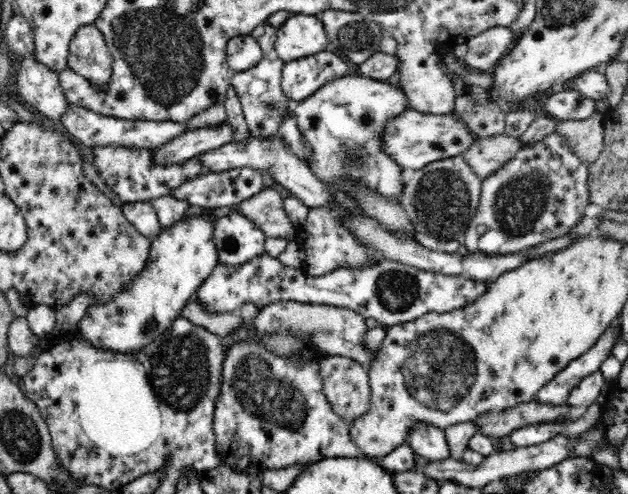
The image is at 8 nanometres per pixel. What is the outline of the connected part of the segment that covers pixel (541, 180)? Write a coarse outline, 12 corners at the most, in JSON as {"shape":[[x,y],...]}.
{"shape":[[555,132],[492,176],[468,253],[523,253],[584,215],[588,166]]}

